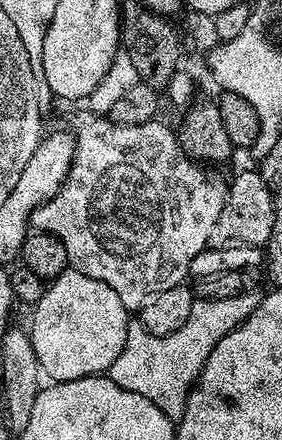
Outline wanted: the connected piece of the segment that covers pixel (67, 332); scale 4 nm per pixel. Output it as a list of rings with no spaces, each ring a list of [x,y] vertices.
[[[69,267],[62,275],[54,278],[31,313],[32,329],[29,328],[28,331],[31,345],[34,347],[41,372],[51,382],[73,381],[105,374],[125,346],[130,311],[124,306],[122,299],[118,299],[118,294],[111,287],[106,287],[106,283],[90,279],[90,275],[82,275],[82,271],[77,269]]]

